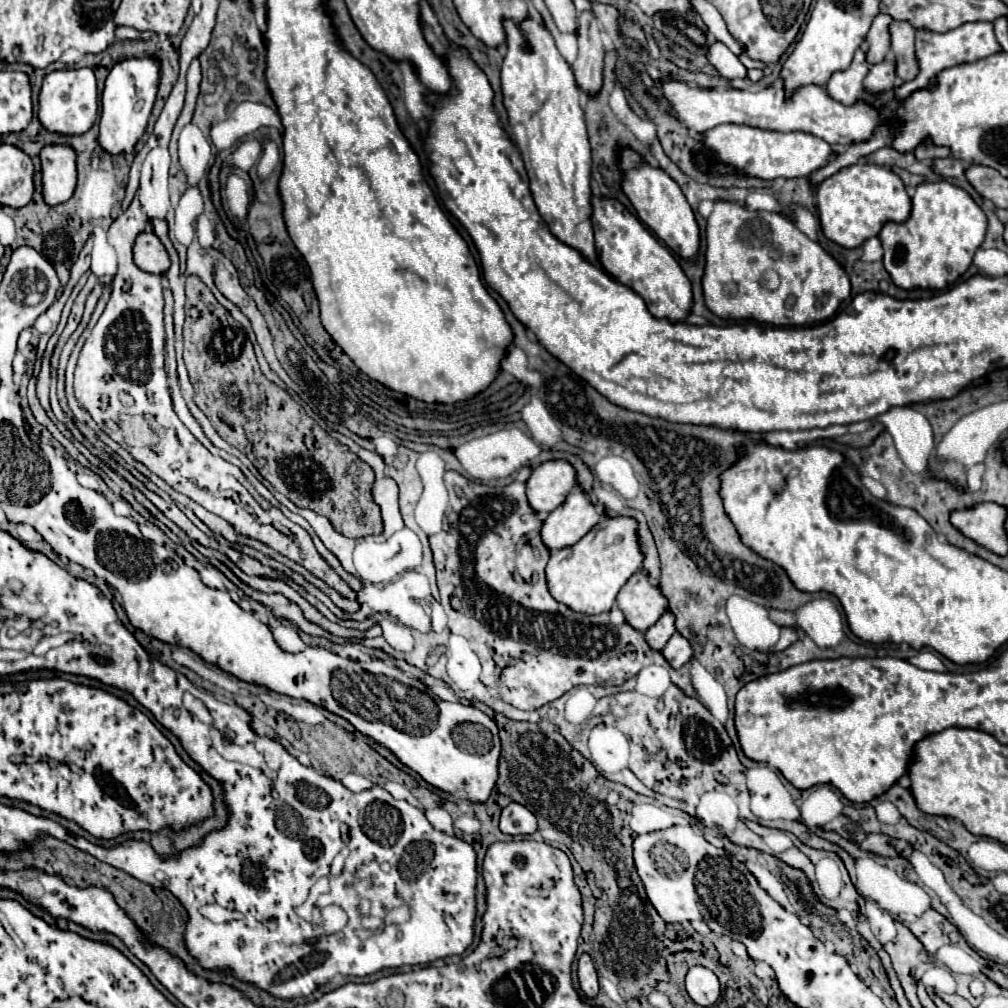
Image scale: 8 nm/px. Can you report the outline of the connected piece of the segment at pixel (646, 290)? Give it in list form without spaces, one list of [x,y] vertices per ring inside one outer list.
[[[592,198],[592,224],[596,236],[596,254],[602,268],[622,284],[628,284],[642,296],[654,318],[666,318],[670,322],[686,322],[692,308],[692,286],[680,264],[674,260],[668,248],[664,248],[650,230],[632,216],[618,200]]]

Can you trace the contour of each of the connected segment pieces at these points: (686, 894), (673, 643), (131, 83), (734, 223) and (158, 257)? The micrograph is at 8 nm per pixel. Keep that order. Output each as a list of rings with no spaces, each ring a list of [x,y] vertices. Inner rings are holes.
[[[674,826],[670,830],[636,836],[634,840],[634,864],[638,876],[646,888],[648,900],[664,922],[692,922],[702,918],[702,902],[694,888],[694,874],[700,860],[680,858],[680,834],[692,834],[692,826]]]
[[[674,634],[674,638],[670,638],[670,642],[664,646],[662,654],[672,668],[680,668],[686,662],[690,662],[692,648],[690,648],[690,642],[686,638],[682,638],[680,634]]]
[[[128,58],[118,62],[106,78],[106,86],[102,92],[102,116],[100,116],[100,146],[116,156],[132,152],[136,142],[146,130],[146,122],[150,118],[156,88],[158,88],[158,60],[154,58]]]
[[[716,200],[714,204],[714,212],[706,218],[706,264],[702,276],[704,300],[712,314],[724,320],[756,320],[772,326],[812,326],[836,314],[840,304],[850,296],[850,280],[844,268],[818,242],[812,242],[792,220],[780,214],[752,212],[740,202]],[[762,252],[768,252],[768,258],[764,258]],[[768,268],[774,268],[780,276],[780,286],[776,290],[768,290],[760,284],[760,276]]]
[[[142,232],[132,246],[132,254],[134,264],[148,274],[164,274],[170,268],[168,254],[154,232]]]

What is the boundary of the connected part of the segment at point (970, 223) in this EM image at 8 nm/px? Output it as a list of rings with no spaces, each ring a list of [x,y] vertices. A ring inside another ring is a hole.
[[[924,182],[916,188],[912,196],[912,216],[908,222],[892,224],[888,222],[878,234],[884,248],[884,268],[890,274],[892,282],[904,290],[946,290],[950,288],[972,264],[974,252],[984,242],[986,234],[986,214],[980,206],[958,186],[950,182]]]

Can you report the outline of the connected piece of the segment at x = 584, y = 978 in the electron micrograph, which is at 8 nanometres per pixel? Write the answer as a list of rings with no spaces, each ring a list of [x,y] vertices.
[[[582,954],[578,958],[578,984],[586,998],[594,998],[598,994],[598,976],[588,954]]]

